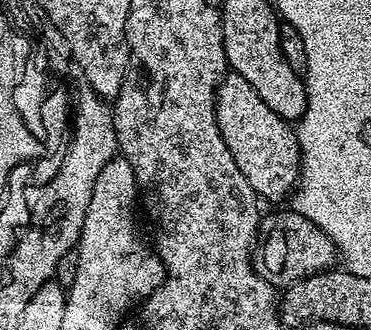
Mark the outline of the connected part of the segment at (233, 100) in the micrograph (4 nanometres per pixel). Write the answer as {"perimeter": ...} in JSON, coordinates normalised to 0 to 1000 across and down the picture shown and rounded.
{"perimeter":[[[628,221],[601,227],[588,252],[577,339],[593,415],[604,415],[615,464],[625,464],[625,488],[636,488],[647,524],[658,524],[658,548],[679,561],[698,606],[760,603],[768,591],[774,600],[803,561],[803,521],[814,500],[801,394],[774,364],[733,342],[658,233]]]}

